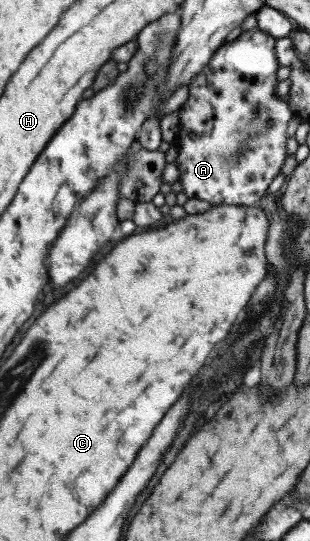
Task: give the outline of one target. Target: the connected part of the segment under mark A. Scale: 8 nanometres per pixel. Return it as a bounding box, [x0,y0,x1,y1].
[172,28,290,206]

